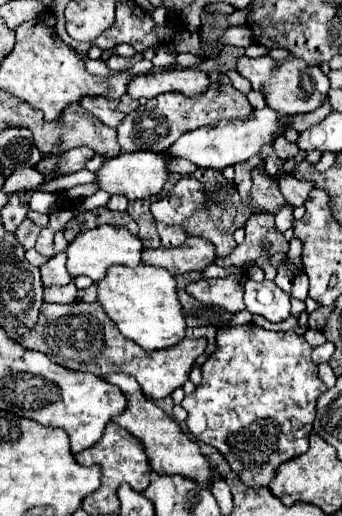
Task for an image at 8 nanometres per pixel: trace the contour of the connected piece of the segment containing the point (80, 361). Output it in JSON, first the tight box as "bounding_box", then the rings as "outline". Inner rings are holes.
{"bounding_box":[17,301,205,399],"outline":[[[73,301],[67,305],[43,303],[37,325],[17,339],[23,347],[45,353],[53,363],[73,371],[89,371],[95,375],[127,373],[133,375],[149,399],[163,399],[171,395],[189,377],[193,361],[205,353],[205,339],[183,339],[177,347],[161,351],[143,351],[137,343],[121,335],[117,325],[105,315],[101,303]]]}

